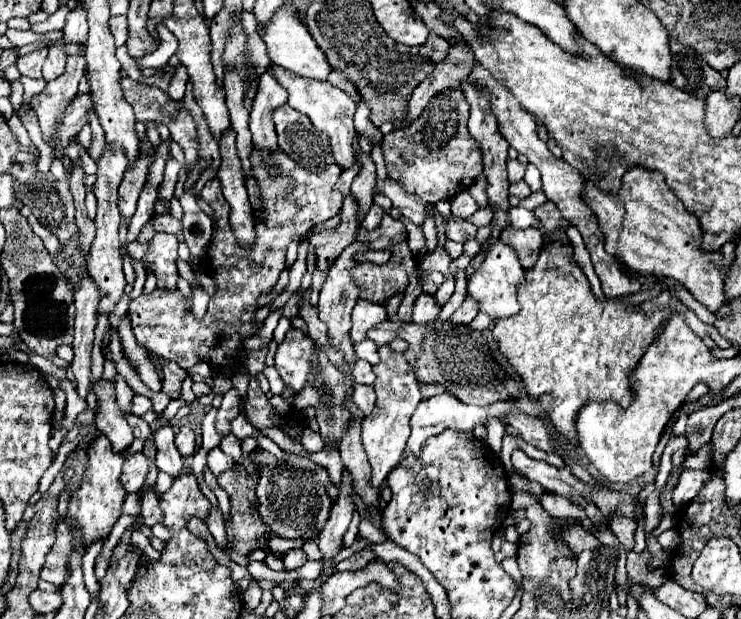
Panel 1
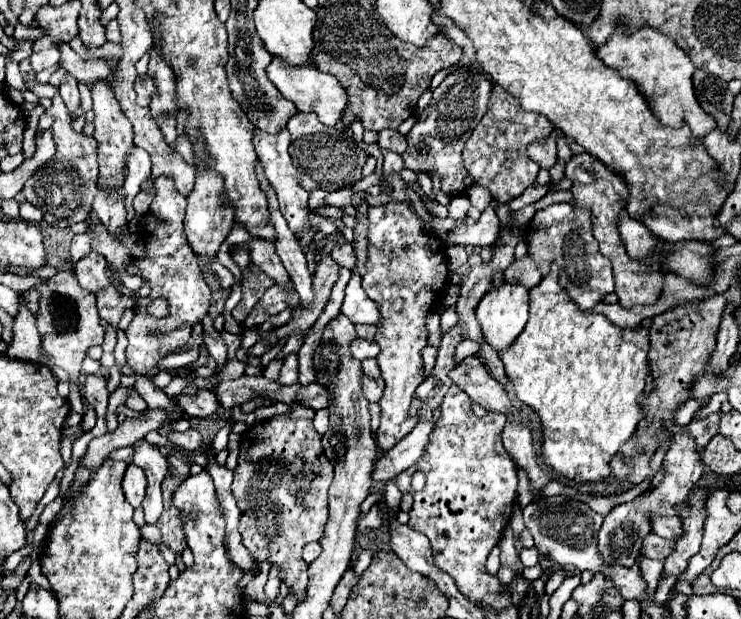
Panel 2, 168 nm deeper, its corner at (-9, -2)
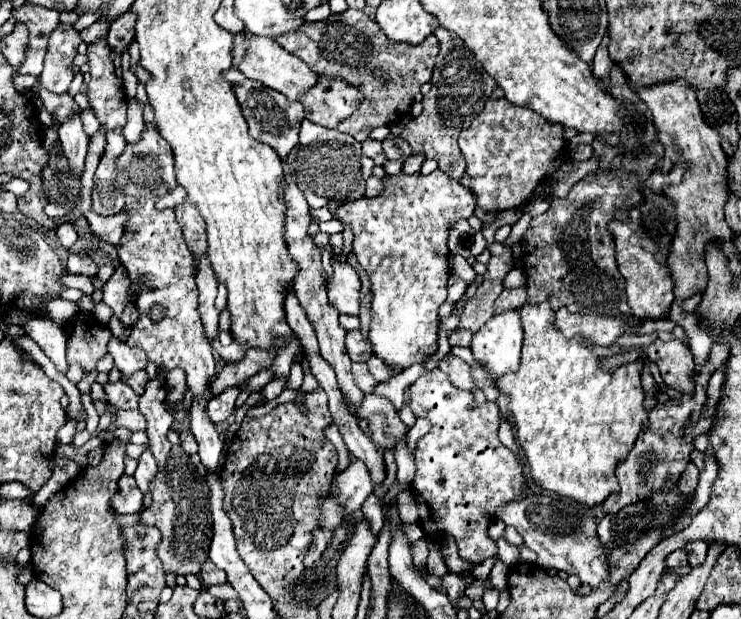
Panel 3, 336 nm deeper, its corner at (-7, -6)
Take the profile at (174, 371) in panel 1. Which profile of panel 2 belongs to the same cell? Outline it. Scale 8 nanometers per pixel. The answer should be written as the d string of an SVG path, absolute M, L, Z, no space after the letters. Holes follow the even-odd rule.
M197 390L197 394L177 394L175 400L187 416L197 416L197 418L211 416L219 408L211 390Z

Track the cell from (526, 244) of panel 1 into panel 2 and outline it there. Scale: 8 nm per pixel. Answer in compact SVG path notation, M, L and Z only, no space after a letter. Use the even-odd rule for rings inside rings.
M525 254L523 258L515 258L509 268L505 270L507 282L521 282L527 288L533 288L541 282L541 272L537 270L537 264L533 262L531 254Z

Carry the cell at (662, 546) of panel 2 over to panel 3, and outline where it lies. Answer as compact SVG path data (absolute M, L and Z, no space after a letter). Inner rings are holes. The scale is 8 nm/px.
M675 550L667 556L667 568L677 568L687 564L687 552L685 550Z

